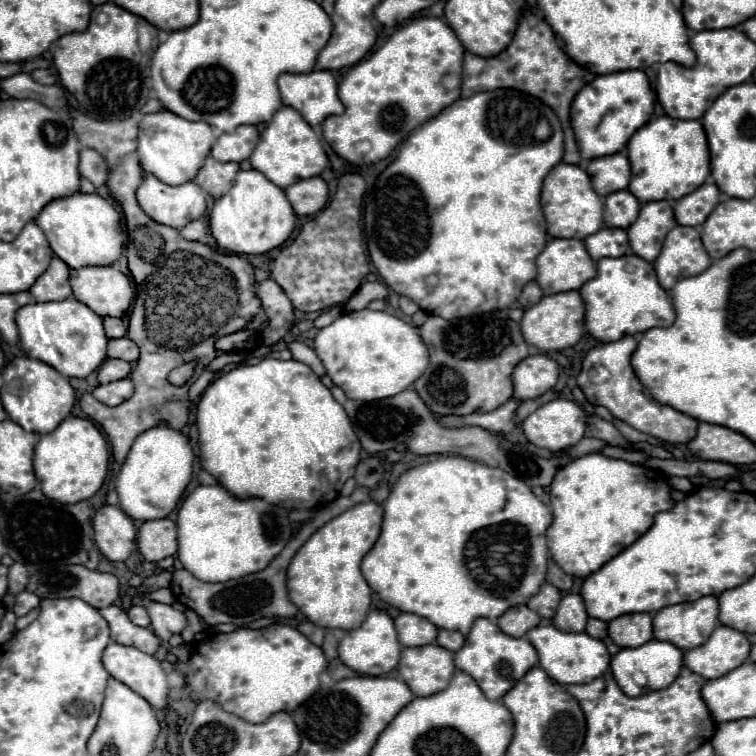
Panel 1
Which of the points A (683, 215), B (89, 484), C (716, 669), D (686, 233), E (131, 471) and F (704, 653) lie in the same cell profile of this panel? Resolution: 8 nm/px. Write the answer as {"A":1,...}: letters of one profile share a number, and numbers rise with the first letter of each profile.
{"A":1,"B":2,"C":3,"D":4,"E":5,"F":3}

